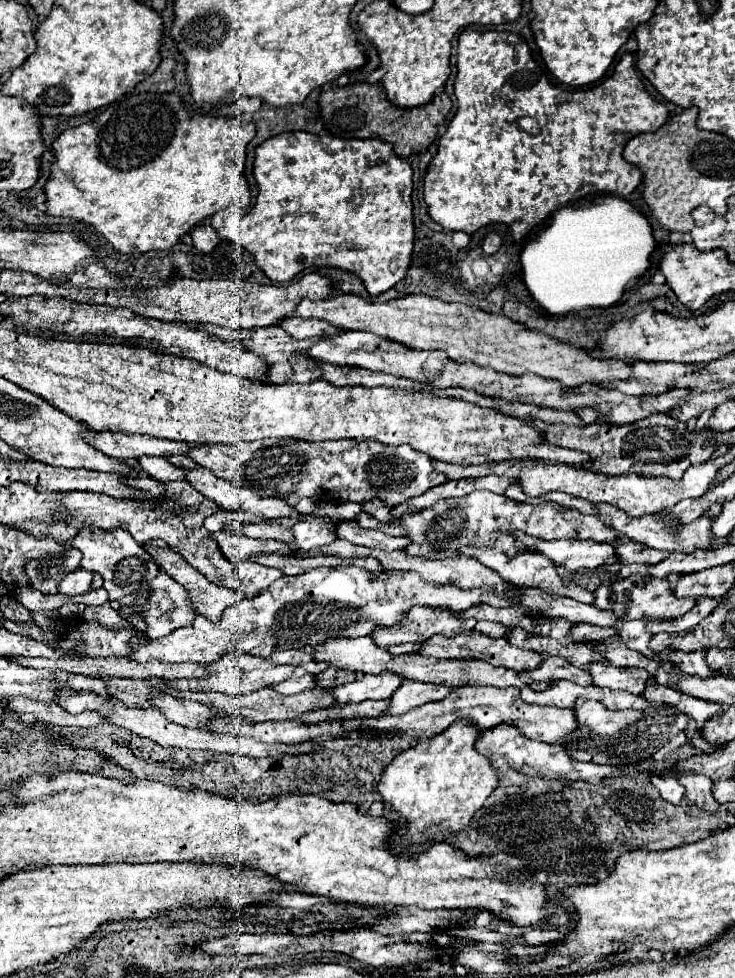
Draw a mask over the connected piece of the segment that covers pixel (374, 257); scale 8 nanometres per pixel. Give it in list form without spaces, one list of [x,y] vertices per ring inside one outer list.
[[[284,132],[284,134],[278,134],[278,136],[262,142],[256,148],[252,174],[254,174],[256,184],[258,184],[256,204],[242,218],[232,220],[232,242],[246,248],[254,256],[256,266],[268,278],[278,280],[278,282],[288,282],[298,272],[304,272],[304,270],[310,270],[310,268],[332,266],[332,268],[340,268],[340,270],[346,270],[346,272],[354,272],[356,276],[362,278],[368,294],[378,296],[378,294],[390,290],[394,284],[398,284],[406,276],[406,270],[410,266],[412,246],[414,246],[414,222],[412,222],[412,200],[410,200],[412,168],[406,160],[402,160],[394,154],[394,150],[392,150],[392,146],[388,146],[388,142],[380,142],[380,140],[374,140],[374,138],[346,140],[346,138],[332,138],[332,136],[316,136],[316,134],[308,134],[308,132]]]

